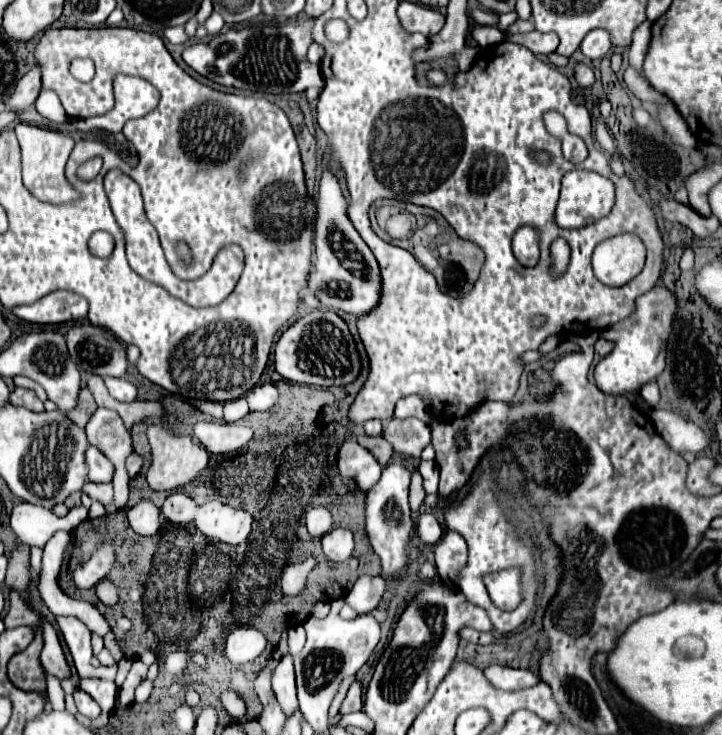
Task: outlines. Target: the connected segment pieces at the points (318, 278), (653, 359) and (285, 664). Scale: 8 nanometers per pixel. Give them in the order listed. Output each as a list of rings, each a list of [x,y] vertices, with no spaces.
[[[325,168],[319,180],[319,210],[315,226],[315,272],[309,276],[309,290],[317,294],[325,308],[335,312],[347,312],[357,318],[367,316],[379,304],[381,298],[381,270],[369,250],[361,240],[353,224],[345,214],[345,198],[337,184],[335,174]]]
[[[655,286],[639,300],[635,300],[635,310],[631,316],[609,328],[609,340],[613,342],[613,350],[609,354],[609,374],[605,374],[605,382],[597,382],[597,386],[605,394],[639,392],[639,388],[645,382],[655,380],[663,372],[665,342],[671,332],[673,316],[675,316],[673,294],[663,286]]]
[[[283,656],[281,662],[277,664],[277,668],[273,670],[271,676],[271,684],[273,684],[273,692],[283,708],[283,712],[289,716],[289,712],[297,712],[299,704],[297,704],[297,690],[295,690],[295,672],[293,672],[293,660],[291,656]]]

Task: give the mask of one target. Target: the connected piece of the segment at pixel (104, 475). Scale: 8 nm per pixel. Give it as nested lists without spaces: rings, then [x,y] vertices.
[[[89,446],[85,450],[85,464],[87,464],[87,480],[91,480],[91,482],[111,482],[113,466],[97,448]]]

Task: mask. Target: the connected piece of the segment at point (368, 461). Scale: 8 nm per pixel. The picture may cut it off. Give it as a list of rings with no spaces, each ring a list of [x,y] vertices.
[[[347,440],[341,446],[337,468],[341,476],[353,478],[365,492],[381,478],[381,464],[377,462],[377,458],[355,440]]]

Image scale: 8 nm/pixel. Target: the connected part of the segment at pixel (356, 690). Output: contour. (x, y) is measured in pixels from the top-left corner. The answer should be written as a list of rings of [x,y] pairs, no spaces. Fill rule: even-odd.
[[[353,682],[349,686],[349,692],[341,704],[341,714],[349,714],[349,712],[357,712],[363,708],[363,692],[361,692],[361,684]]]

